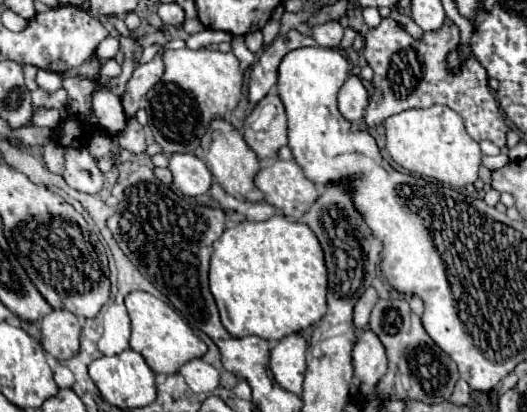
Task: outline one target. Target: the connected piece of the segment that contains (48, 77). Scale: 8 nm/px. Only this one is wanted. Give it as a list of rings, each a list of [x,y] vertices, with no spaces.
[[[40,69],[38,75],[36,75],[36,83],[38,83],[40,89],[52,93],[52,91],[62,89],[62,75],[52,73],[52,71],[42,71],[42,69]]]

